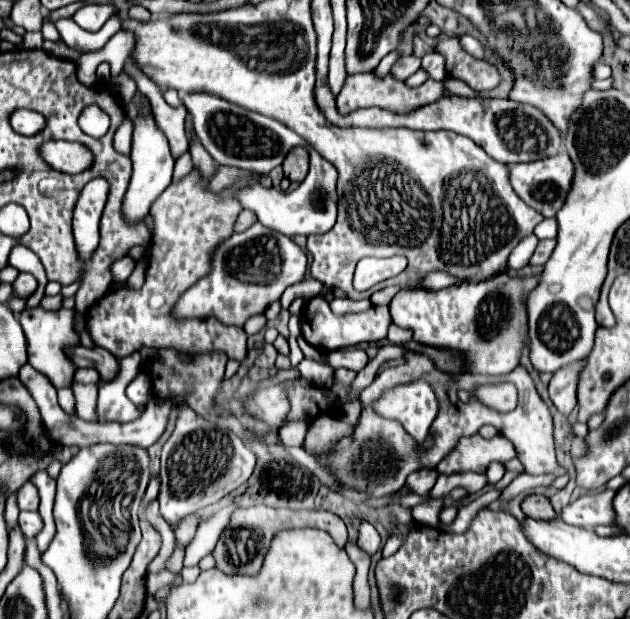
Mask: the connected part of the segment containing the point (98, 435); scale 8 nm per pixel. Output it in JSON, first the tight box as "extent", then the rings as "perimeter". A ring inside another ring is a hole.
{"extent":[19,364,173,450],"perimeter":[[[25,364],[21,370],[19,370],[19,380],[23,384],[27,384],[27,390],[31,392],[33,400],[37,402],[39,406],[39,412],[41,412],[41,418],[45,422],[45,426],[51,430],[51,436],[61,444],[61,446],[77,446],[77,448],[87,448],[91,444],[105,444],[105,442],[111,442],[111,444],[135,444],[143,450],[147,450],[149,446],[153,446],[159,436],[163,434],[165,430],[165,424],[167,424],[167,416],[171,412],[171,406],[173,402],[169,400],[149,400],[147,402],[147,408],[143,412],[143,416],[139,420],[133,420],[133,422],[85,422],[85,420],[79,420],[77,416],[73,414],[67,414],[63,412],[63,408],[57,404],[57,390],[55,386],[47,380],[47,376],[43,376],[41,372],[37,372],[35,368],[31,368],[29,364]]]}

